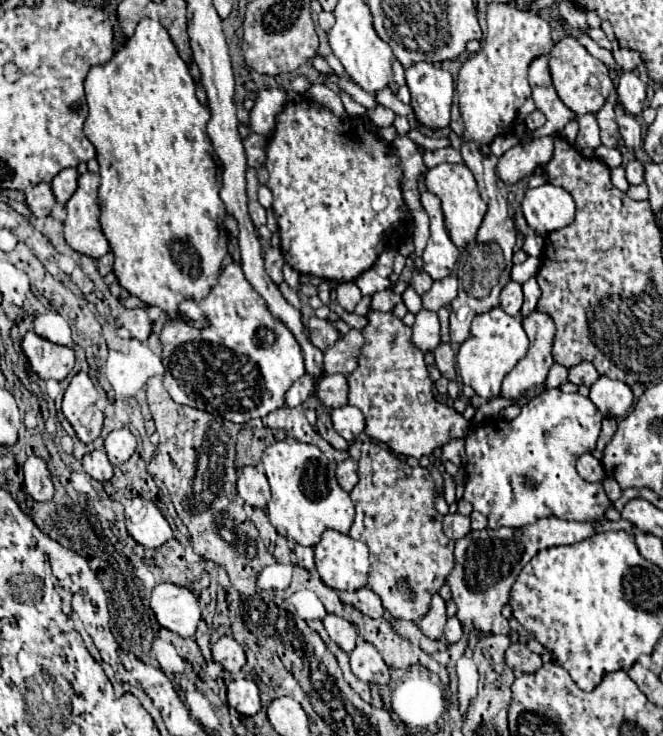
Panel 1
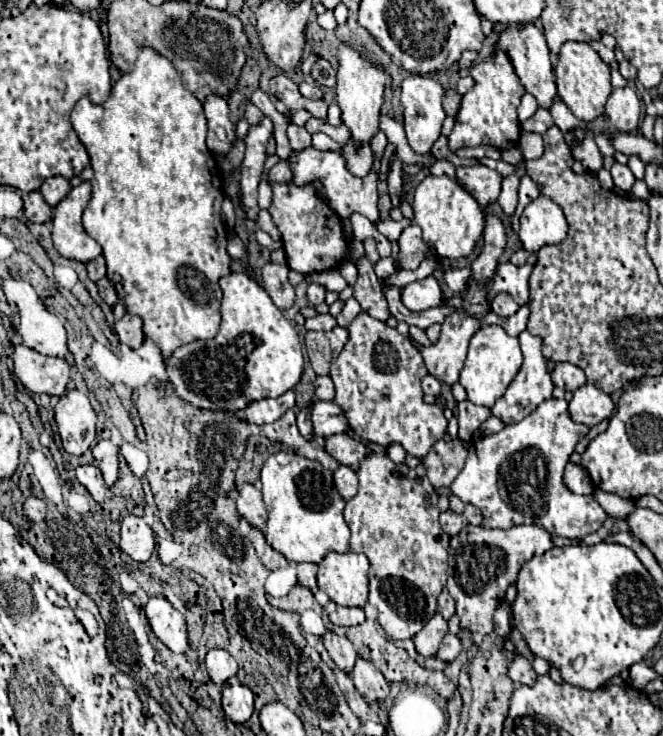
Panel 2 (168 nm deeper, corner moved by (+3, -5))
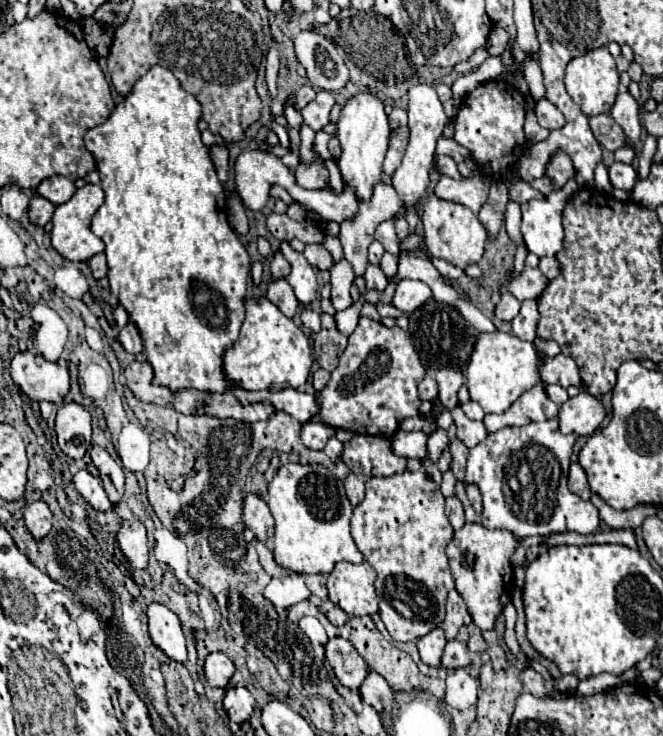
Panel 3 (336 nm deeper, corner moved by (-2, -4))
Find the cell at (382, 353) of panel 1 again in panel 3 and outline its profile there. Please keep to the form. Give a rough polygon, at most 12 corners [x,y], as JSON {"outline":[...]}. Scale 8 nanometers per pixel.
{"outline":[[361,317],[309,423],[391,439],[425,369]]}

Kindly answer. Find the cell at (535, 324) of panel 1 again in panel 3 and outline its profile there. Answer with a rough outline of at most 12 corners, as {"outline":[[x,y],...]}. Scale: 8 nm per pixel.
{"outline":[[537,383],[521,395],[509,411],[485,415],[489,433],[545,421],[559,407]]}

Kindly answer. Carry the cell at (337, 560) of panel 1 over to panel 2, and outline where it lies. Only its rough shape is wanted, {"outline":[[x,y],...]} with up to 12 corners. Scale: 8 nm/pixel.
{"outline":[[328,552],[318,586],[340,606],[368,600],[368,558]]}

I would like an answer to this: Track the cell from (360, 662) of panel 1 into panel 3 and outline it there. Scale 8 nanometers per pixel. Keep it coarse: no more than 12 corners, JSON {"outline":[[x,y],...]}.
{"outline":[[371,671],[361,685],[363,703],[377,713],[393,709],[393,691]]}

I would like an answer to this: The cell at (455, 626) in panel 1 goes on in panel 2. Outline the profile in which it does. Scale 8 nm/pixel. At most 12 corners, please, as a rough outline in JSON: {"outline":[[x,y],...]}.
{"outline":[[448,632],[438,656],[450,662],[462,650],[460,638]]}

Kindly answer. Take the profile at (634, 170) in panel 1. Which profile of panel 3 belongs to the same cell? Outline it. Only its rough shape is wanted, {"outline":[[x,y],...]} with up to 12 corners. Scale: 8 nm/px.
{"outline":[[613,163],[609,181],[615,189],[631,191],[637,173],[631,165]]}

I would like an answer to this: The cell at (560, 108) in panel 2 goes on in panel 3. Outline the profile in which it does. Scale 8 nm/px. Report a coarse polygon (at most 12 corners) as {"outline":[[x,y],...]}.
{"outline":[[525,57],[525,81],[533,99],[545,97],[543,75],[533,57]]}

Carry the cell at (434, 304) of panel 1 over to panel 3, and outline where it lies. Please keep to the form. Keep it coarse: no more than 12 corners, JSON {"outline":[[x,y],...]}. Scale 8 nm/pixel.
{"outline":[[401,279],[393,305],[411,313],[431,299],[423,281]]}

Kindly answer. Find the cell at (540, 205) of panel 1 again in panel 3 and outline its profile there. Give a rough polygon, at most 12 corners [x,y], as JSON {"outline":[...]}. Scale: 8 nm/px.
{"outline":[[579,190],[561,191],[521,205],[523,239],[537,257],[563,249],[561,215]]}

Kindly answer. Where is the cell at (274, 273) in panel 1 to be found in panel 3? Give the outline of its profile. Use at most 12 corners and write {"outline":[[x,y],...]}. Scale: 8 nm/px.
{"outline":[[285,279],[271,281],[265,295],[285,317],[297,313],[297,299]]}

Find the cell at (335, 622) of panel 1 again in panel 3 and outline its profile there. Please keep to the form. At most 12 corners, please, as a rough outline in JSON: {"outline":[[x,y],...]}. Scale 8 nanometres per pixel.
{"outline":[[347,639],[325,645],[341,685],[359,691],[369,667]]}

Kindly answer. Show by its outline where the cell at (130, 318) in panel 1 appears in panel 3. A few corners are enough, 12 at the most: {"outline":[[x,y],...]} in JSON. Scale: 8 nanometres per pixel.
{"outline":[[127,323],[119,341],[129,355],[143,351],[141,335],[133,323]]}

